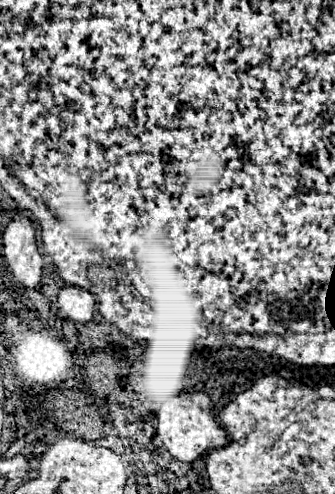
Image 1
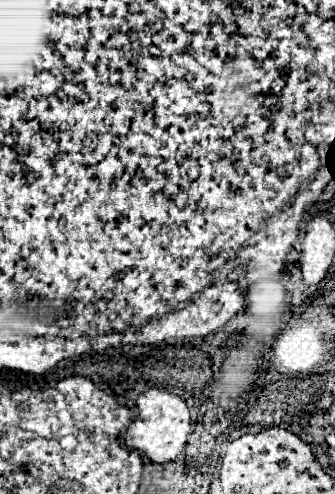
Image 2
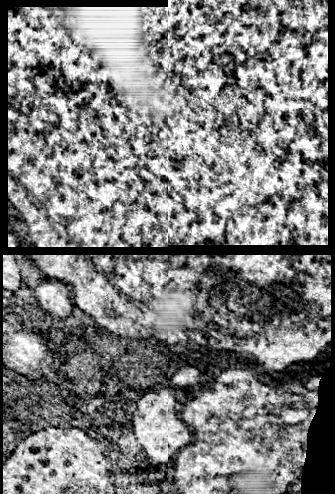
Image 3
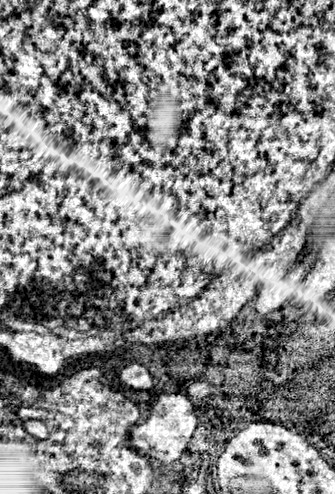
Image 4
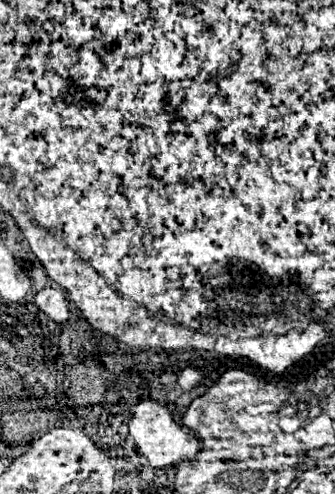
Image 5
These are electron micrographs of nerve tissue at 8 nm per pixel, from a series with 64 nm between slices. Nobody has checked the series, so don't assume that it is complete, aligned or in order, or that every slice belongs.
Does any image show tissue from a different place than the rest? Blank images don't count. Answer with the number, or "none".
none

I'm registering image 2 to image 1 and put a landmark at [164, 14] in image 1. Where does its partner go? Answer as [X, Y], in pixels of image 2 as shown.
[160, 12]

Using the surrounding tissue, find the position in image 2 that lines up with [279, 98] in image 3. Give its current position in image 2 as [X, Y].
[31, 113]

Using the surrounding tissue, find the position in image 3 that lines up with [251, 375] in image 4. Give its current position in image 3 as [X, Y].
[71, 378]

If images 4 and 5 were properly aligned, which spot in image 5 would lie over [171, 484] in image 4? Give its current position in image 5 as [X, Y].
[161, 488]

